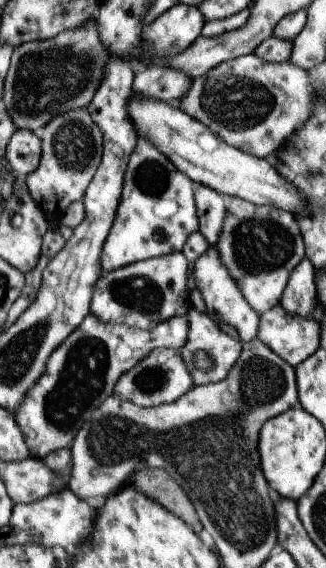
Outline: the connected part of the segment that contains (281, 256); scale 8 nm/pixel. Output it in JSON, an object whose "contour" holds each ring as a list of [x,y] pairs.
{"contour":[[[236,197],[225,199],[226,216],[214,246],[244,300],[260,316],[279,304],[289,273],[305,256],[303,240],[292,213],[274,206],[256,206]]]}

